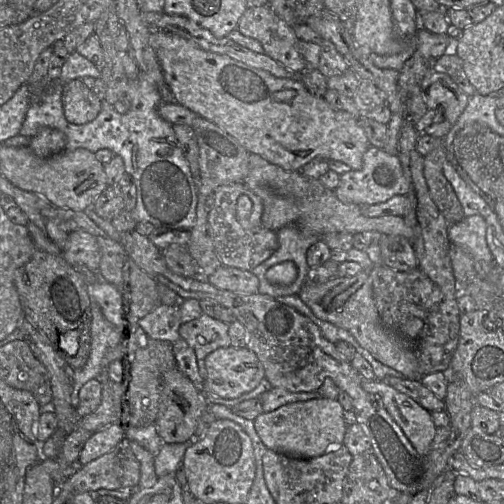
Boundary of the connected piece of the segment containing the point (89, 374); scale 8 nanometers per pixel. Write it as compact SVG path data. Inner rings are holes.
M91 300L91 349L84 367L75 370L71 403L77 408L79 391L91 379L98 379L102 371L102 361L106 354L119 345L125 338L126 332L117 329L104 317L97 303Z

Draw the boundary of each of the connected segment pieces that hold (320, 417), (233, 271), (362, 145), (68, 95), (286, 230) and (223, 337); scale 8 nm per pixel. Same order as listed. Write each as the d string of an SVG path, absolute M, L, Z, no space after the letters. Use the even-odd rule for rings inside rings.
M316 398L289 403L254 420L256 431L267 449L294 458L315 458L344 444L349 415L338 400Z
M220 266L207 280L215 287L238 294L255 294L259 291L259 279L253 271Z
M160 29L151 30L149 43L175 102L219 126L249 153L260 155L287 171L301 171L315 157L341 161L351 170L362 168L363 155L371 145L360 119L331 106L323 97L311 94L299 78L276 77L227 55L206 51L192 41Z
M74 79L63 86L63 104L69 122L82 125L94 120L100 113L102 101L82 79Z
M293 224L287 225L277 231L279 247L278 249L269 257L266 261L261 263L257 268L262 273L267 272L267 279L269 280L270 270L285 261L293 261L298 267L298 276L297 279L287 288L282 288L283 290L290 290L293 294L298 294L306 281L308 281L308 273L310 267L307 262L307 252L309 248L316 243L318 240L323 239L323 237L313 235L313 234L304 234L301 229Z
M206 313L180 328L181 338L195 350L200 375L207 378L206 359L213 351L231 346L230 325Z

